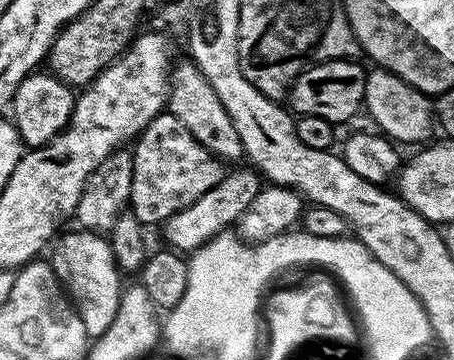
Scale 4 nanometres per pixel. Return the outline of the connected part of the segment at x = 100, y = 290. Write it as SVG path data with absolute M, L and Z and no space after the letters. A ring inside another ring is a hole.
M84 229L72 230L65 236L62 234L52 244L51 262L57 279L69 296L70 304L79 313L79 321L83 321L83 329L89 334L90 340L94 340L107 333L107 329L111 329L111 321L115 321L123 290L123 273L117 268L113 244L104 234Z

